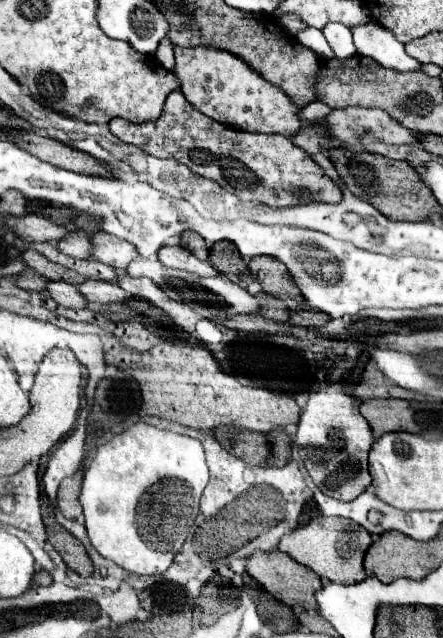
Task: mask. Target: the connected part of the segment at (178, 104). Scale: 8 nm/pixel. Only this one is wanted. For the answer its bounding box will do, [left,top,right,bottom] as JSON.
[109,92,341,206]

